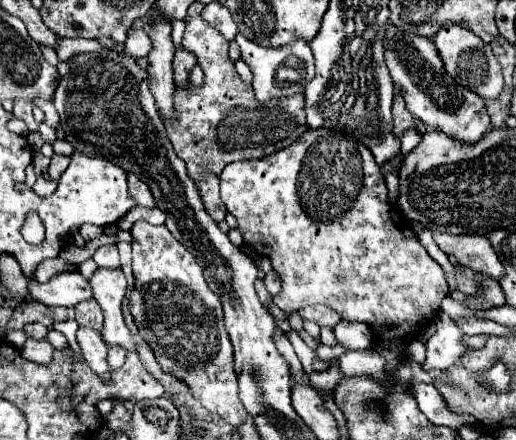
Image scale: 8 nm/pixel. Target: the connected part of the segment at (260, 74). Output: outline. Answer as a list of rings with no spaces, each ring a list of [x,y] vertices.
[[[237,34],[235,42],[241,48],[241,58],[247,62],[247,66],[253,72],[251,86],[259,102],[267,102],[271,98],[281,98],[281,96],[295,96],[303,92],[305,84],[315,76],[313,54],[307,42],[295,42],[295,46],[283,46],[283,48],[263,48],[263,46],[255,46],[243,34]]]

